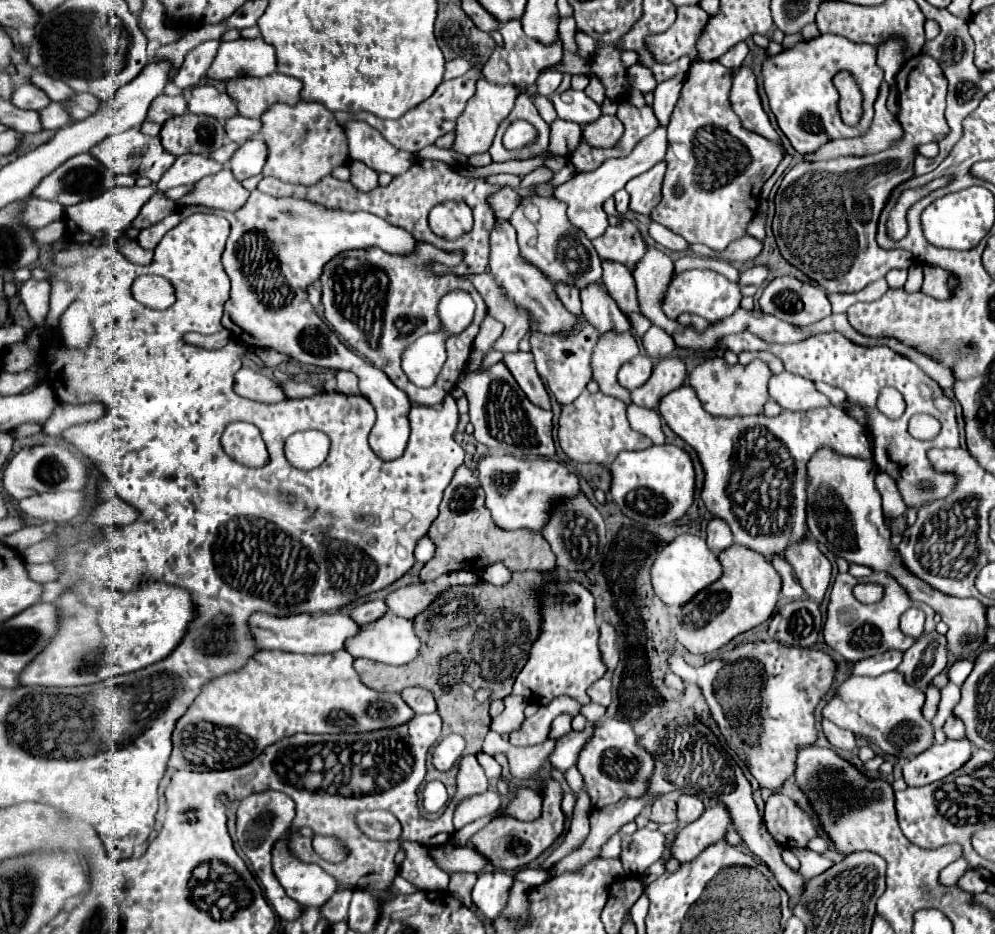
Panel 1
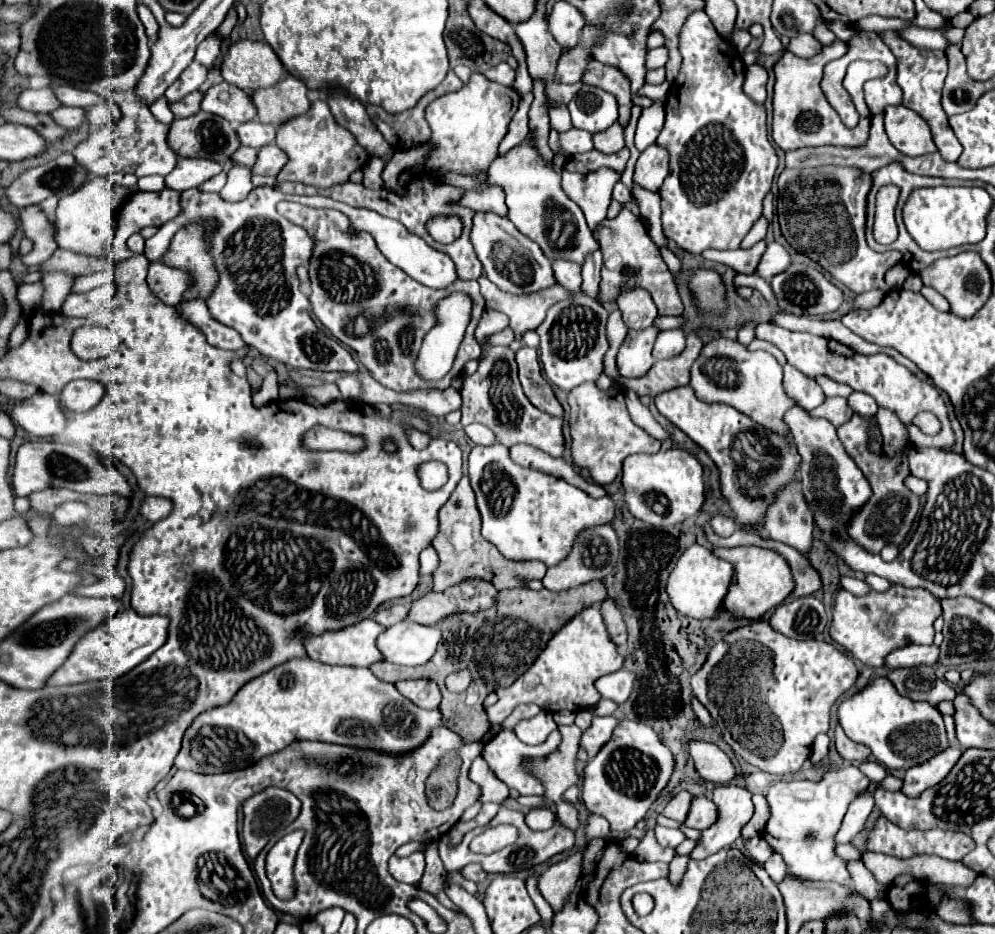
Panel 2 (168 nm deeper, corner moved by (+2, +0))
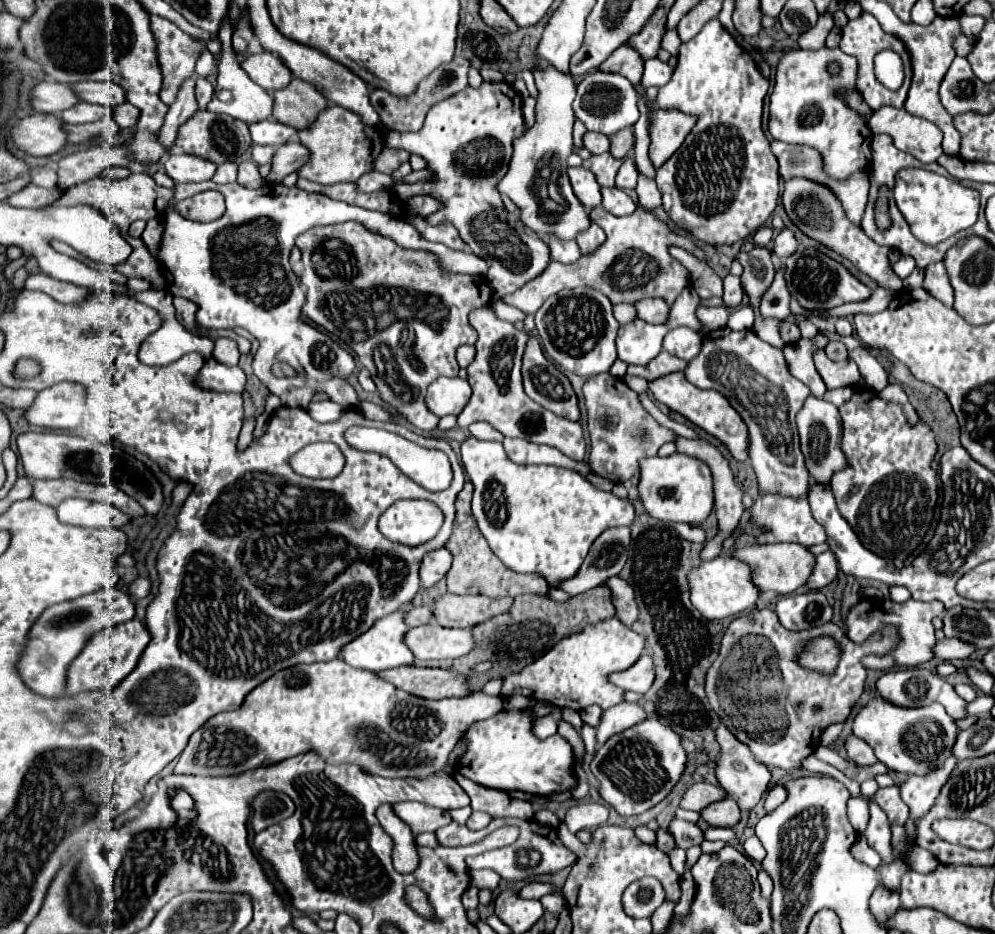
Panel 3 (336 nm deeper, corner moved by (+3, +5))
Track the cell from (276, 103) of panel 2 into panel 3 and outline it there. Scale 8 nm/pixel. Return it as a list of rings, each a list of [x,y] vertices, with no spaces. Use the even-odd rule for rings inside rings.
[[[297,77],[285,89],[273,93],[273,119],[295,129],[309,127],[325,107],[325,97],[311,83]]]

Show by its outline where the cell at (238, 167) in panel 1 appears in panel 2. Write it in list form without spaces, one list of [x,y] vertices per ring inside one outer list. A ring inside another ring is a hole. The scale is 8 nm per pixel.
[[[268,144],[264,148],[260,148],[258,152],[258,160],[252,166],[254,174],[262,174],[262,176],[278,176],[278,172],[284,168],[284,164],[288,162],[286,154],[276,146],[276,144]]]

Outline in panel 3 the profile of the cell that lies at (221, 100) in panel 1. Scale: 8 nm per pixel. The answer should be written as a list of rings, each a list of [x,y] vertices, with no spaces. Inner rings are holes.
[[[227,15],[223,19],[222,26],[218,32],[218,38],[223,43],[223,55],[221,55],[223,61],[219,63],[219,77],[217,77],[215,95],[213,95],[211,103],[207,105],[207,109],[213,111],[213,113],[231,115],[234,119],[239,119],[239,121],[251,125],[251,123],[257,123],[257,121],[263,121],[263,119],[271,117],[273,101],[271,101],[271,95],[265,89],[261,89],[257,83],[253,83],[245,75],[245,71],[239,67],[239,61],[235,59],[235,51],[233,51],[232,33],[232,25]]]

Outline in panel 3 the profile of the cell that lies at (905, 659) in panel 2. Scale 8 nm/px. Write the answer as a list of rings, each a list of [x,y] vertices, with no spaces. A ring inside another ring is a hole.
[[[941,639],[935,643],[933,651],[935,651],[935,659],[953,661],[953,659],[967,659],[975,651],[975,647],[959,639]]]

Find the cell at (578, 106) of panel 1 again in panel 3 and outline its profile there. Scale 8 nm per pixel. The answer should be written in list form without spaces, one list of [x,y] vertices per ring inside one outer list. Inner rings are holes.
[[[591,71],[577,85],[577,97],[573,101],[573,111],[575,111],[575,117],[583,121],[587,131],[597,131],[609,137],[617,133],[619,129],[635,125],[635,121],[639,119],[637,101],[639,101],[639,93],[631,87],[631,83],[625,77],[617,73]]]

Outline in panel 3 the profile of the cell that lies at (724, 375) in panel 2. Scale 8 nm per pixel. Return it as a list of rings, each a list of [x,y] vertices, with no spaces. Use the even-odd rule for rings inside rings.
[[[727,327],[705,335],[701,353],[691,359],[685,377],[699,389],[719,391],[749,427],[749,457],[757,475],[759,493],[807,497],[809,473],[799,451],[795,415],[809,397],[809,387],[797,381],[783,359],[783,351],[761,341],[753,331],[731,331]]]

